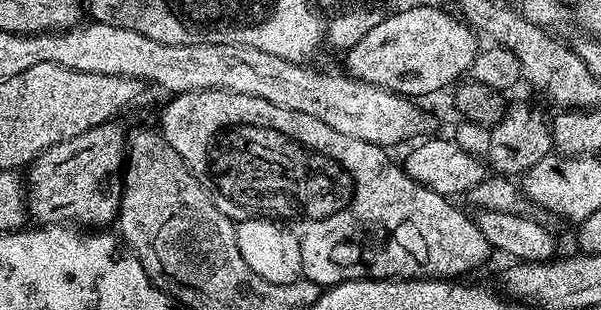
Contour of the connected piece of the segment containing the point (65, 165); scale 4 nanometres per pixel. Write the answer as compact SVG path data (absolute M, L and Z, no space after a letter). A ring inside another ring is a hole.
M115 120L94 127L69 141L42 151L26 169L26 200L28 217L40 225L75 223L80 227L108 227L117 220L120 211L122 170L126 164L126 133Z

